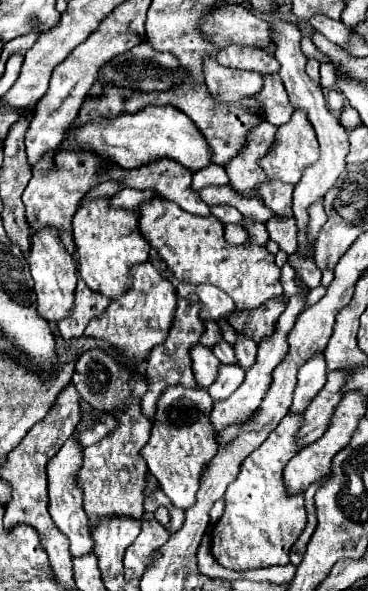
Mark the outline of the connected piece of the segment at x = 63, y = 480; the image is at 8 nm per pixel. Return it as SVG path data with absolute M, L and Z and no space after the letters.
M92 409L92 411L86 411L82 413L82 421L78 423L74 435L66 441L66 445L60 449L58 455L54 455L50 461L48 461L48 495L50 495L50 515L52 515L52 521L56 523L56 527L68 537L70 541L70 553L74 557L80 557L80 555L86 555L92 551L92 537L90 537L90 529L88 529L88 517L82 509L82 487L78 485L78 469L82 467L82 445L78 441L78 435L84 433L86 429L94 427L104 415L110 415L106 411L100 411L100 409Z

